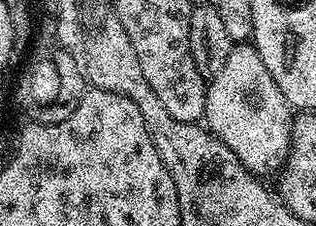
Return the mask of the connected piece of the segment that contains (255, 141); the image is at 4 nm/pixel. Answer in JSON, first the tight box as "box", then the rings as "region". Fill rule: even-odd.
{"box":[204,43,292,178],"region":[[[235,43],[219,72],[209,77],[204,124],[255,176],[266,178],[269,172],[277,173],[285,165],[286,157],[292,151],[292,109],[284,94],[280,94],[280,86],[272,82],[272,74],[268,74],[268,66],[264,66],[264,58],[260,58],[253,43]]]}

